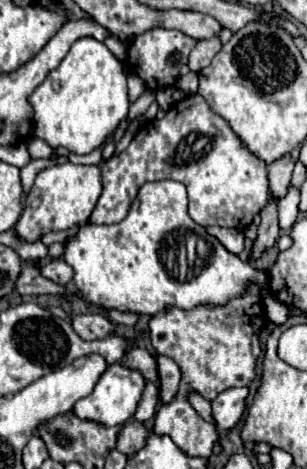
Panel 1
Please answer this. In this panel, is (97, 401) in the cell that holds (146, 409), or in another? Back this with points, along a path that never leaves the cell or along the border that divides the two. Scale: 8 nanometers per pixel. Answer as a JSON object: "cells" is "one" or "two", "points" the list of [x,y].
{"cells":"two","points":[[134,419],[134,415],[136,414],[138,404],[142,398],[142,394],[144,392],[147,382]]}

